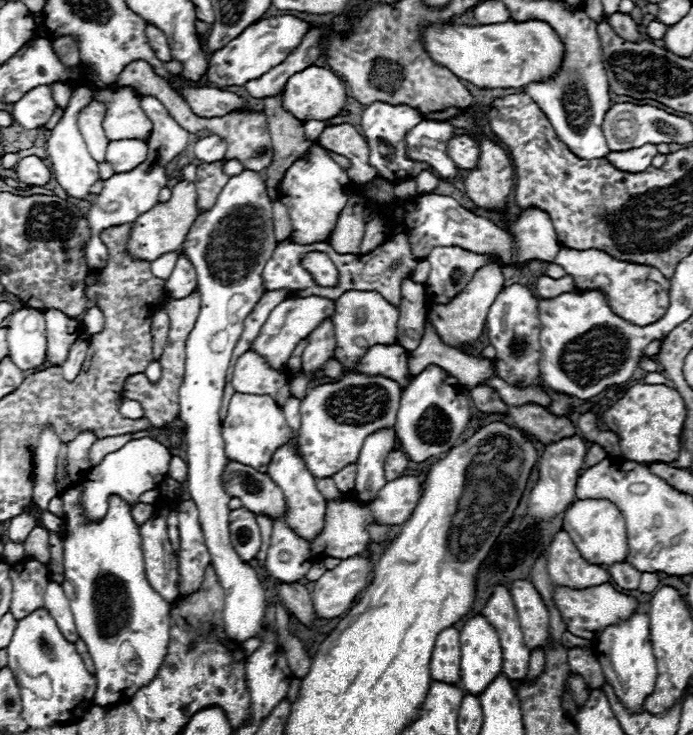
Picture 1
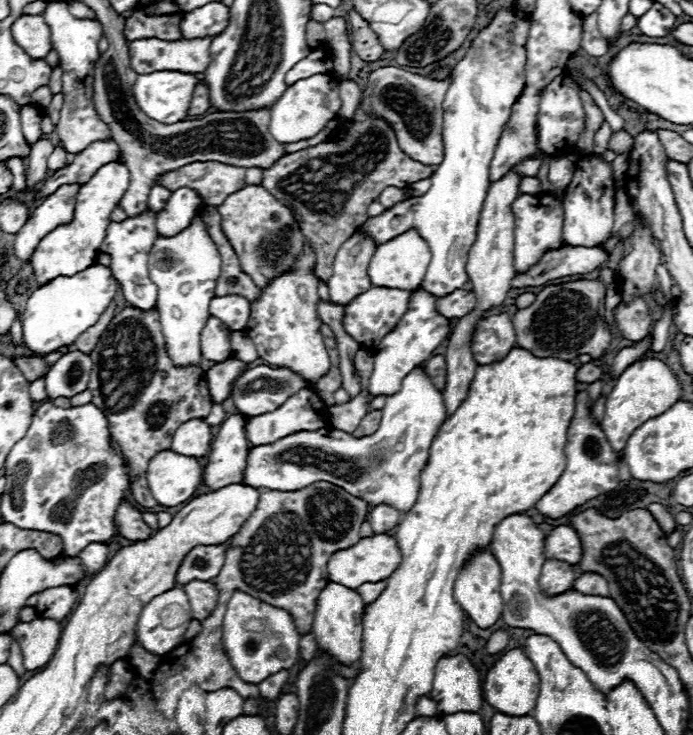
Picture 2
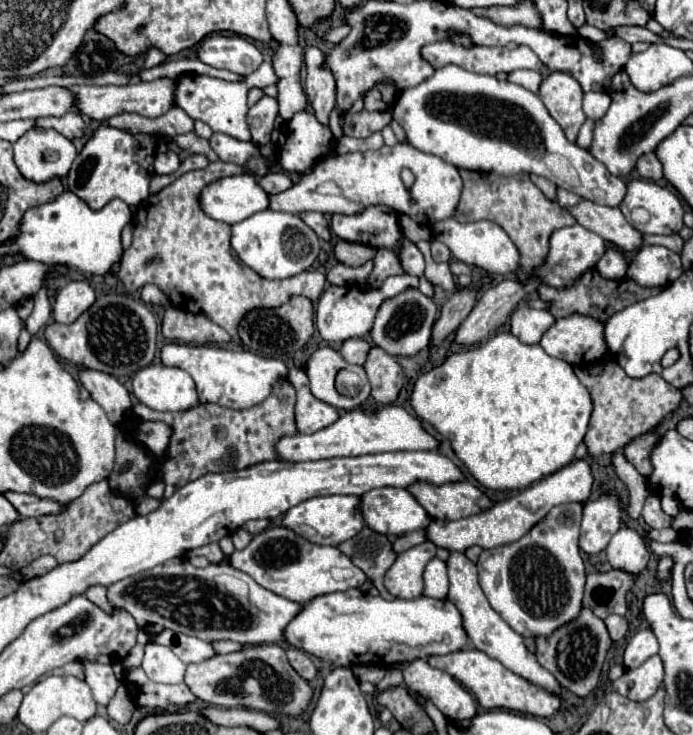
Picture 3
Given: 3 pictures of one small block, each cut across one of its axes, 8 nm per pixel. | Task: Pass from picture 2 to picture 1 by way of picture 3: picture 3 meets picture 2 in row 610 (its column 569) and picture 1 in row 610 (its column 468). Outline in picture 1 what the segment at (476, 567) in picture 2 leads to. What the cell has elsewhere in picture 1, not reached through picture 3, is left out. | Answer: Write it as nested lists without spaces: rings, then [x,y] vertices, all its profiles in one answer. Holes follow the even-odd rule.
[[[514,580],[510,584],[510,596],[514,600],[516,612],[518,612],[518,620],[520,620],[520,628],[524,630],[524,640],[528,644],[528,648],[536,648],[536,646],[544,646],[546,638],[548,638],[548,610],[538,594],[538,590],[534,588],[534,584],[530,580]]]

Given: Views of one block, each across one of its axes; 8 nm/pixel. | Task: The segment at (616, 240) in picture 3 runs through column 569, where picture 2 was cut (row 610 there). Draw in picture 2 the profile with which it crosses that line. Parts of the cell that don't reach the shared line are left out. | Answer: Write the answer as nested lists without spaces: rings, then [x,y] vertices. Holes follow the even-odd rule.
[[[192,580],[192,582],[184,584],[182,590],[186,592],[186,596],[188,596],[188,600],[190,600],[192,618],[204,620],[204,618],[210,616],[210,612],[216,608],[218,590],[216,590],[216,586],[214,586],[212,582]]]

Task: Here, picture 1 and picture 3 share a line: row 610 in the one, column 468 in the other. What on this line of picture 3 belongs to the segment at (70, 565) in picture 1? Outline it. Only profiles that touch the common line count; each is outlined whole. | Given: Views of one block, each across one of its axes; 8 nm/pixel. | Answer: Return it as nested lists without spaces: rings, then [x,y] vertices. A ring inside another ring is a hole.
[[[450,64],[450,66],[438,68],[434,76],[428,78],[426,82],[404,90],[396,106],[392,108],[392,118],[404,128],[408,142],[414,148],[426,154],[434,154],[456,168],[466,168],[466,170],[476,170],[476,172],[494,172],[500,176],[514,176],[520,172],[538,174],[538,176],[552,180],[558,188],[572,190],[574,194],[590,202],[604,204],[604,206],[618,206],[626,194],[626,184],[622,178],[612,176],[602,162],[592,158],[588,150],[566,140],[560,124],[548,114],[538,94],[518,84],[512,84],[508,80],[502,82],[494,76],[474,74],[460,66]],[[554,160],[566,160],[568,162],[566,166],[572,168],[574,176],[570,176],[570,168],[568,172],[560,172],[560,168],[556,168],[558,172],[554,172]]]

